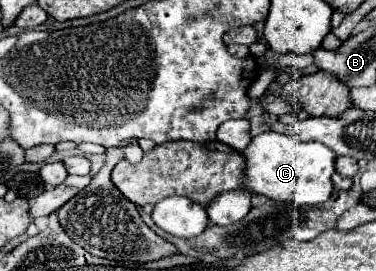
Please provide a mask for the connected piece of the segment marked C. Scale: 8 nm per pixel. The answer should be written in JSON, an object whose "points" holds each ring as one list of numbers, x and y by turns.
{"points":[[264,132,252,138,252,142,242,150,246,168,246,188,254,194,262,194,276,202,294,202,316,206,324,204,332,194,332,174,336,154,320,142,302,142,290,134]]}

